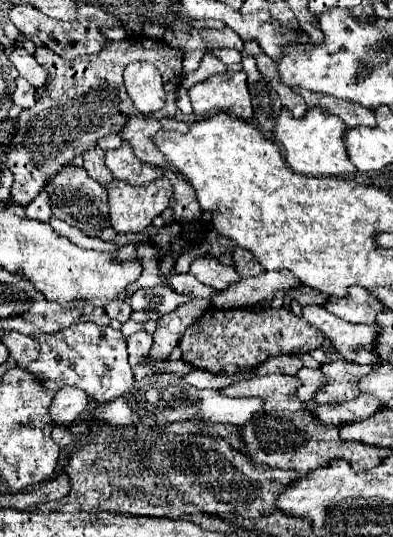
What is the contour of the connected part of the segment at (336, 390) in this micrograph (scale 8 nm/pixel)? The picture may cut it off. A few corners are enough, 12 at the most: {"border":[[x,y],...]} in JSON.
{"border":[[348,361],[324,363],[326,383],[316,403],[342,403],[356,399],[356,377],[370,367]]}

